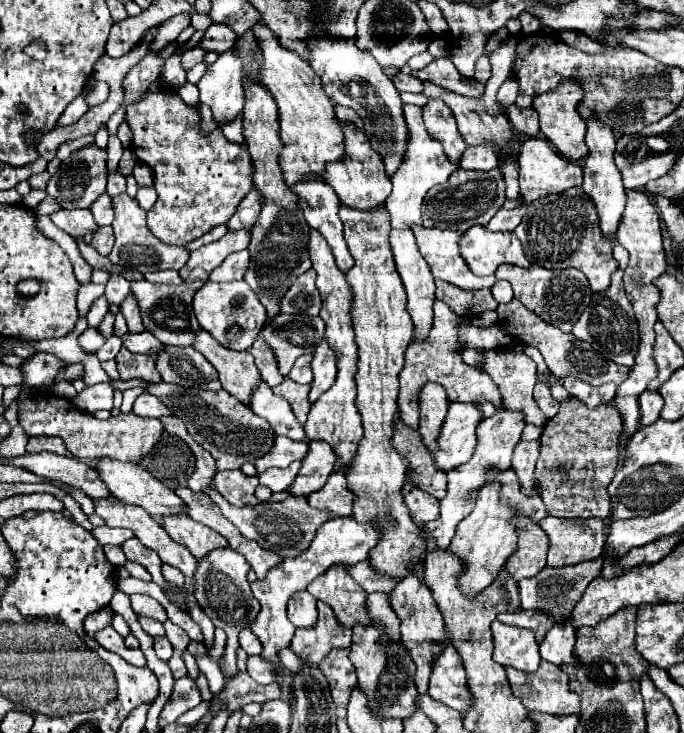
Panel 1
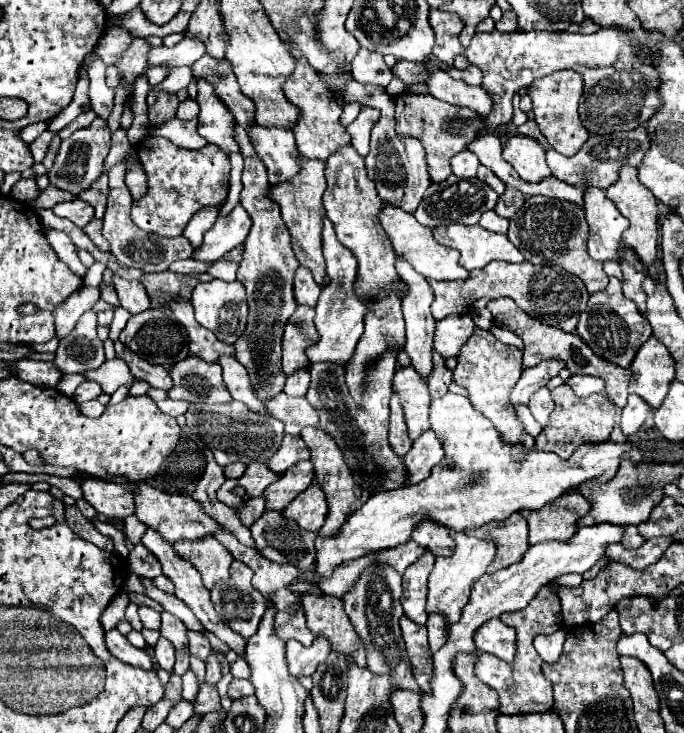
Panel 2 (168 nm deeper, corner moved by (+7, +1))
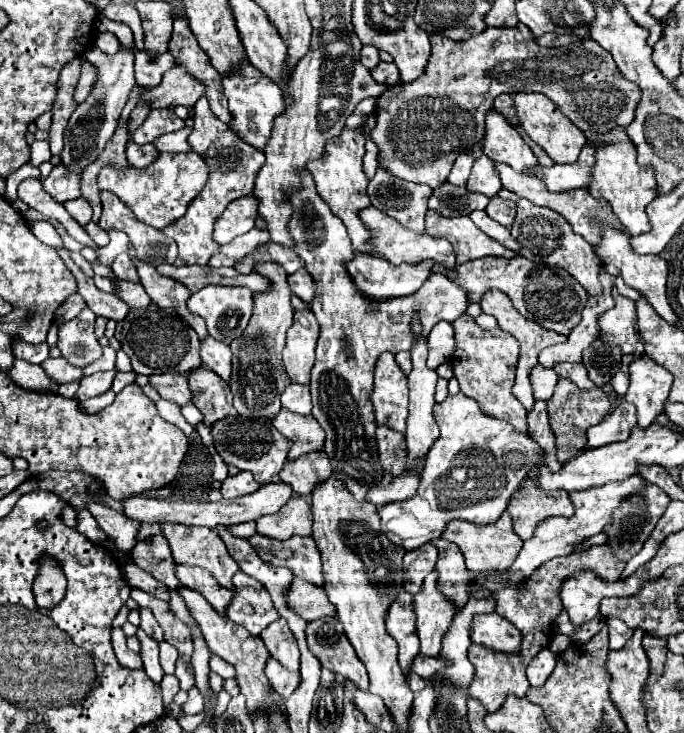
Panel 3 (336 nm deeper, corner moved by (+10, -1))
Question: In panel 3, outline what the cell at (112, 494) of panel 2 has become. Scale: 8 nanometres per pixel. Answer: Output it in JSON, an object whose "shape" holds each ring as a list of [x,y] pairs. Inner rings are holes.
{"shape":[[[271,482],[261,486],[257,492],[247,494],[243,498],[235,498],[233,502],[161,502],[153,498],[143,498],[143,496],[131,496],[123,502],[123,510],[127,518],[141,520],[141,522],[177,522],[185,526],[207,526],[207,528],[217,528],[217,526],[231,526],[247,520],[257,520],[265,514],[275,514],[285,502],[293,496],[289,486],[283,482]]]}

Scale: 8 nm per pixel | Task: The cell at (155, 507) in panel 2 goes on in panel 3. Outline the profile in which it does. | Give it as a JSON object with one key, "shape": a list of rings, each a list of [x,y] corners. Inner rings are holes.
{"shape":[[[163,524],[163,536],[167,538],[171,550],[173,550],[173,558],[177,564],[183,564],[183,566],[201,566],[205,570],[209,570],[213,574],[213,578],[229,588],[229,590],[235,590],[233,588],[233,574],[239,570],[237,562],[233,562],[233,558],[227,554],[227,548],[223,544],[223,540],[219,538],[219,534],[215,530],[209,530],[209,528],[197,528],[197,526],[181,526],[181,524]]]}

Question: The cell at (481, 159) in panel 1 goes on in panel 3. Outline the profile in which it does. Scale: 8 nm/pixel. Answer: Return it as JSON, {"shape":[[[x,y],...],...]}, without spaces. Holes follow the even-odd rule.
{"shape":[[[461,154],[461,158],[457,158],[457,162],[453,164],[453,170],[451,170],[447,182],[453,186],[465,186],[467,178],[471,174],[471,166],[473,166],[473,158],[469,154]]]}

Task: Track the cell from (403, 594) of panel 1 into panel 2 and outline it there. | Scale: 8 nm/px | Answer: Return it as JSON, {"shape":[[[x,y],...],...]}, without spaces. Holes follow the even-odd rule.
{"shape":[[[426,552],[418,562],[414,562],[412,566],[406,568],[404,572],[404,580],[402,580],[402,608],[404,608],[404,614],[416,622],[416,624],[422,624],[426,626],[426,620],[428,620],[428,612],[426,612],[426,594],[428,594],[428,588],[426,588],[426,580],[428,580],[428,574],[432,572],[432,566],[434,566],[434,554],[432,552]]]}

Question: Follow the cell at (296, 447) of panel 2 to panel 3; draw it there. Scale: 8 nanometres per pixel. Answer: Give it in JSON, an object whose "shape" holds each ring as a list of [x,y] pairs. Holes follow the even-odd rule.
{"shape":[[[311,452],[293,464],[283,466],[279,478],[291,486],[297,496],[309,496],[321,482],[333,474],[329,458],[325,452]]]}

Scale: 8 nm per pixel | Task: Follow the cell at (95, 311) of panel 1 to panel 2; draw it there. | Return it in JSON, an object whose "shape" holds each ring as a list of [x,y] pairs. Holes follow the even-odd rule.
{"shape":[[[88,310],[78,320],[74,332],[60,340],[54,366],[62,374],[78,374],[102,366],[104,348],[96,336],[96,326],[98,326],[96,312]]]}

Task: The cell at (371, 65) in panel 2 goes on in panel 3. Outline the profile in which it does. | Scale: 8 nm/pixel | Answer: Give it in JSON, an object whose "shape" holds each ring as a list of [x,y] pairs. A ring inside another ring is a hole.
{"shape":[[[363,46],[363,50],[361,50],[361,64],[367,70],[377,66],[379,64],[379,50],[375,46]]]}

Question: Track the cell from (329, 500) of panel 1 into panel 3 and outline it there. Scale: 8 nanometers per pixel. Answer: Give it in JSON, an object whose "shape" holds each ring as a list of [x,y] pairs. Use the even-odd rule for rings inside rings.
{"shape":[[[291,498],[279,512],[257,518],[257,534],[273,540],[287,540],[291,536],[311,536],[313,512],[305,498]]]}

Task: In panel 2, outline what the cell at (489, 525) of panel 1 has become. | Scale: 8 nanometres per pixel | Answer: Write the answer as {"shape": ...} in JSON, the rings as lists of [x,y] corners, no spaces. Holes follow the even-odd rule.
{"shape":[[[450,530],[450,536],[454,538],[454,552],[452,556],[436,556],[434,570],[428,578],[428,612],[442,612],[446,614],[448,622],[456,622],[460,618],[460,612],[464,604],[468,602],[468,592],[472,590],[472,584],[486,574],[486,568],[492,564],[496,554],[494,540],[484,540],[476,536],[466,536],[464,532]]]}

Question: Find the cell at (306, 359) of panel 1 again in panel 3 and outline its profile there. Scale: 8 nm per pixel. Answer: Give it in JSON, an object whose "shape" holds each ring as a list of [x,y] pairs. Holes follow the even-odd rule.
{"shape":[[[289,384],[285,392],[281,394],[281,404],[285,410],[301,414],[301,416],[311,416],[311,396],[309,396],[309,386],[297,386]]]}

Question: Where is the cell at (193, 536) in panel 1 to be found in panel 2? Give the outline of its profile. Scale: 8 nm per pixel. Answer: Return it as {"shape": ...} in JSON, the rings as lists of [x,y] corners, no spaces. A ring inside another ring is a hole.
{"shape":[[[204,536],[200,540],[178,540],[174,550],[196,566],[208,590],[212,588],[212,584],[228,580],[228,568],[234,558],[216,538]]]}

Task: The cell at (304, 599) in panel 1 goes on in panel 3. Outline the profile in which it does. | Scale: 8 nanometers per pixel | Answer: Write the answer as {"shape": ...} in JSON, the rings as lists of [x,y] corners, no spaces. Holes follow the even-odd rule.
{"shape":[[[279,618],[273,624],[269,624],[259,636],[265,642],[269,654],[273,658],[277,658],[283,668],[287,668],[287,670],[299,670],[297,640],[293,638],[293,632],[289,630],[289,626],[285,626],[283,618]]]}

